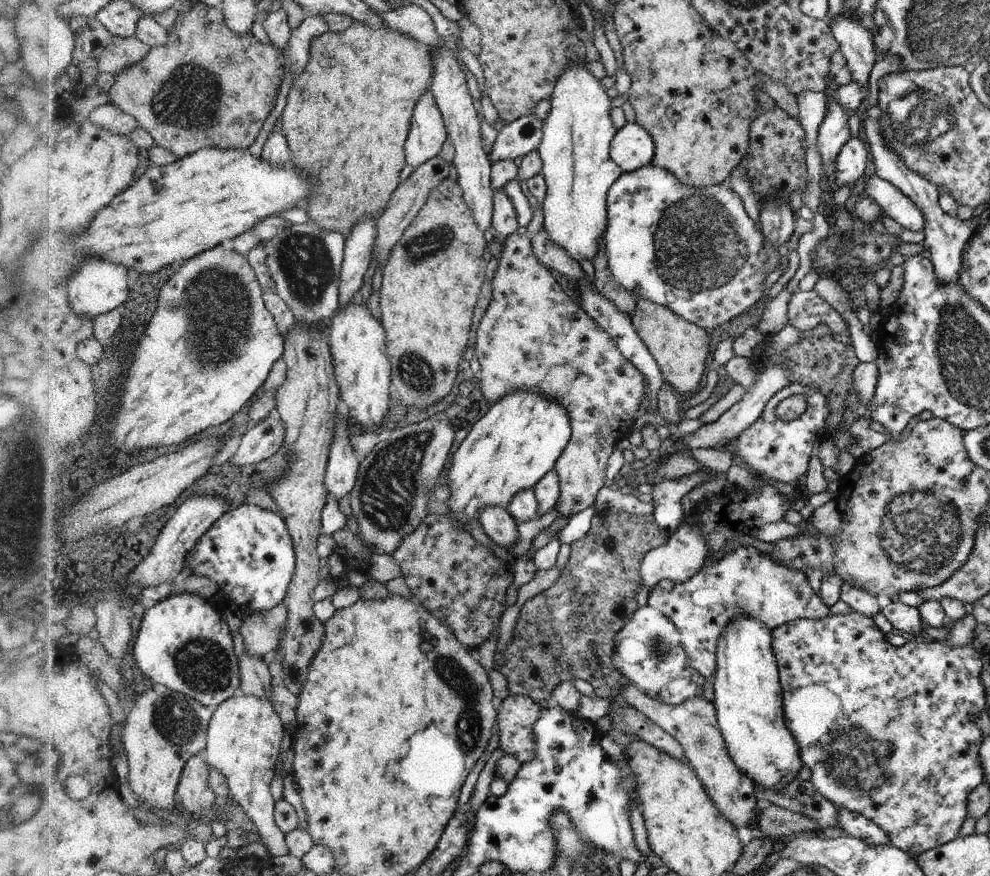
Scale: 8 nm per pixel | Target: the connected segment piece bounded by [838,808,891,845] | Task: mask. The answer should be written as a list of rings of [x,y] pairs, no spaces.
[[[838,808],[838,824],[846,834],[871,845],[890,845],[891,837],[875,822],[857,812]]]

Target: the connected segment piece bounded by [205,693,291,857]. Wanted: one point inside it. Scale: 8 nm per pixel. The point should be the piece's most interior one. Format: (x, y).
(245, 740)

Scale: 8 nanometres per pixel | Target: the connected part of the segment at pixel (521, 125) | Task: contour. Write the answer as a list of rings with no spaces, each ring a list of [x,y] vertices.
[[[533,115],[505,123],[494,144],[488,147],[490,163],[514,160],[537,150],[542,138],[542,121]]]

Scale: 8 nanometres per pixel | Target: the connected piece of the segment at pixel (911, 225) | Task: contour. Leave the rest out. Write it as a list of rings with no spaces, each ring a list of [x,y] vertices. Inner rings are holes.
[[[870,176],[866,182],[866,194],[873,199],[888,217],[894,219],[904,229],[912,232],[925,231],[925,219],[916,204],[907,198],[896,186]]]

